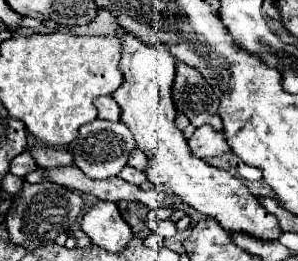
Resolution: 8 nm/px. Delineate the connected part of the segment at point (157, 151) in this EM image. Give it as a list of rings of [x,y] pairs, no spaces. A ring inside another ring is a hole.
[[[124,31],[118,39],[122,45],[120,71],[124,75],[124,83],[112,93],[112,97],[122,109],[120,121],[130,127],[138,149],[148,157],[148,179],[156,185],[168,187],[170,193],[178,195],[196,211],[218,219],[226,231],[244,231],[266,241],[278,239],[282,231],[276,217],[262,207],[262,203],[250,193],[242,179],[230,175],[224,169],[212,167],[190,153],[182,131],[174,123],[176,107],[172,103],[172,85],[176,59],[170,55],[168,47],[142,43],[134,33],[128,31]]]

